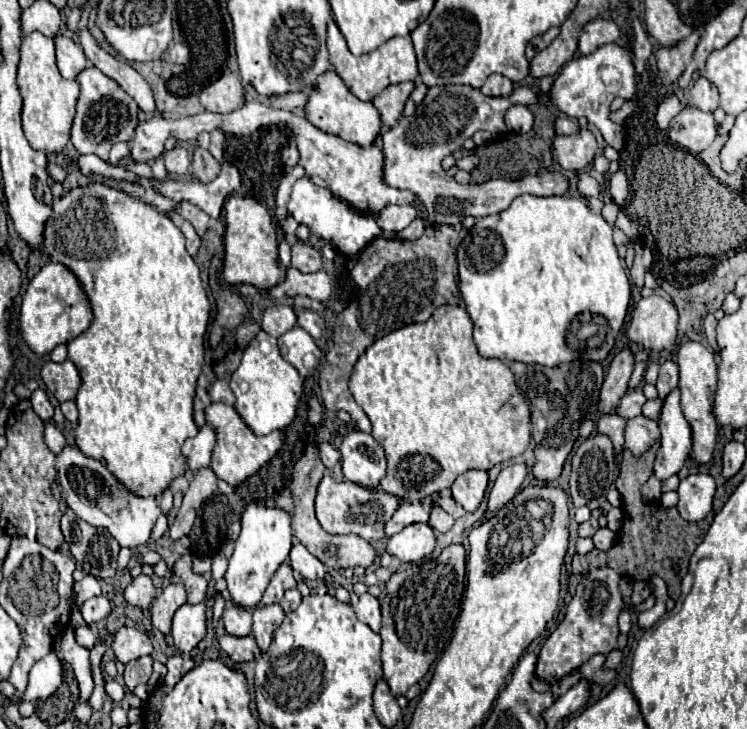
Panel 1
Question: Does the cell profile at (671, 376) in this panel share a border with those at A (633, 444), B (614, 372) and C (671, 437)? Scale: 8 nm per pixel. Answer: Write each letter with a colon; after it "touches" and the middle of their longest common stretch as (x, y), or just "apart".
A: apart
B: apart
C: touches (670, 391)

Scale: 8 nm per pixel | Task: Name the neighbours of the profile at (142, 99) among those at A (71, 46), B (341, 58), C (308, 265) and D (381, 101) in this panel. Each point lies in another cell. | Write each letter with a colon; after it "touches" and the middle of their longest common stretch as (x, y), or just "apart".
A: touches (81, 48)
B: apart
C: apart
D: apart

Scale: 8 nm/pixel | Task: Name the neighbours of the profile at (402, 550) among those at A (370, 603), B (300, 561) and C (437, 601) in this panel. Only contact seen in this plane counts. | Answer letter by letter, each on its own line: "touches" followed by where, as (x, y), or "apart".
A: apart
B: apart
C: touches (416, 562)

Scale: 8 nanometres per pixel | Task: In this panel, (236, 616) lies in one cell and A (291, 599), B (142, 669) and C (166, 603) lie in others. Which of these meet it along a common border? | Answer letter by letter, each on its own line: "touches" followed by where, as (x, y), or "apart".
A: apart
B: apart
C: apart

